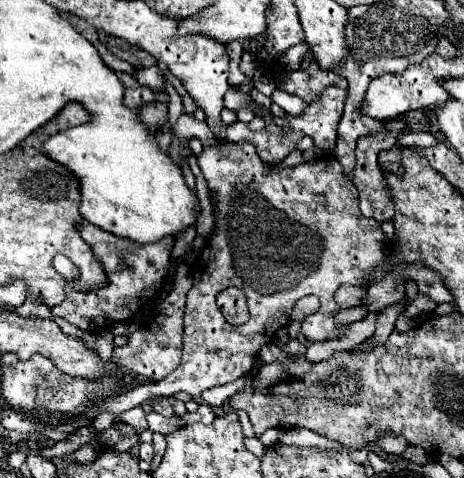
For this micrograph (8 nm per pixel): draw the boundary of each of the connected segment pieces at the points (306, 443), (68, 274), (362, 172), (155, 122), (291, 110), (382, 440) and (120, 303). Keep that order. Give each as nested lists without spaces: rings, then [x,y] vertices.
[[[286,427],[281,430],[279,441],[286,445],[297,447],[318,447],[320,449],[339,449],[345,446],[334,440],[329,440],[312,431],[301,427]]]
[[[56,256],[56,258],[54,258],[54,268],[56,268],[66,280],[72,280],[72,276],[78,274],[76,266],[74,266],[72,260],[68,260],[66,256]]]
[[[390,120],[390,122],[384,122],[386,130],[388,130],[388,136],[384,134],[374,134],[374,136],[368,136],[368,138],[360,138],[358,146],[356,146],[356,170],[354,170],[354,186],[358,188],[360,192],[360,210],[364,216],[368,218],[376,218],[378,222],[384,222],[384,220],[392,220],[394,216],[394,206],[392,206],[392,200],[390,200],[390,194],[388,194],[388,188],[384,186],[384,178],[382,178],[382,170],[378,168],[378,160],[376,160],[376,154],[380,150],[388,150],[396,144],[398,140],[398,134],[400,132],[406,132],[408,126],[400,120]]]
[[[162,102],[144,104],[136,112],[142,112],[142,122],[146,126],[154,128],[154,132],[158,132],[162,128],[162,124],[166,124],[166,120],[168,120],[168,106]]]
[[[274,90],[272,100],[274,100],[278,106],[282,106],[288,114],[292,114],[292,116],[300,116],[300,114],[306,110],[306,106],[308,106],[300,96],[292,96],[292,94],[284,92],[284,90]]]
[[[396,434],[394,436],[380,436],[378,440],[374,440],[384,452],[388,454],[402,454],[408,446],[408,442],[404,442],[404,438],[398,438]]]
[[[88,222],[80,224],[80,234],[92,246],[94,254],[98,254],[100,262],[106,268],[110,284],[108,288],[90,292],[74,292],[68,286],[68,298],[62,302],[62,318],[82,330],[108,330],[112,322],[126,322],[134,318],[142,310],[142,306],[162,288],[164,276],[168,276],[170,272],[170,252],[174,248],[174,238],[138,244]]]

